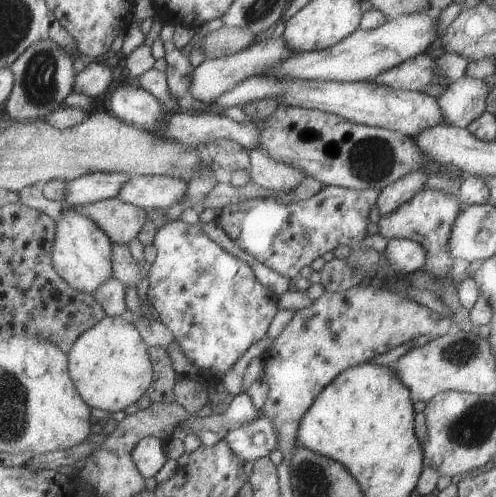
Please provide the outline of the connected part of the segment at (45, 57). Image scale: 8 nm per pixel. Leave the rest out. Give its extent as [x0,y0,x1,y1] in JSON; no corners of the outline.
[2,40,75,121]

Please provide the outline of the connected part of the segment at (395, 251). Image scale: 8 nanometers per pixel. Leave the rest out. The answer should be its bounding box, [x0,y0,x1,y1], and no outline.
[385,239,426,274]

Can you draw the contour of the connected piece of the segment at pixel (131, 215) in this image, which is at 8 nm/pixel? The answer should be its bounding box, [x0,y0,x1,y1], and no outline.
[72,197,145,244]

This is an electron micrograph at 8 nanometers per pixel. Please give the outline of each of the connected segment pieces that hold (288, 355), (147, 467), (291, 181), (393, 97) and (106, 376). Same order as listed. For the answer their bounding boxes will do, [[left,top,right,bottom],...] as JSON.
[[254,285,456,422],[132,437,168,479],[249,147,307,192],[215,75,446,136],[67,317,154,411]]

